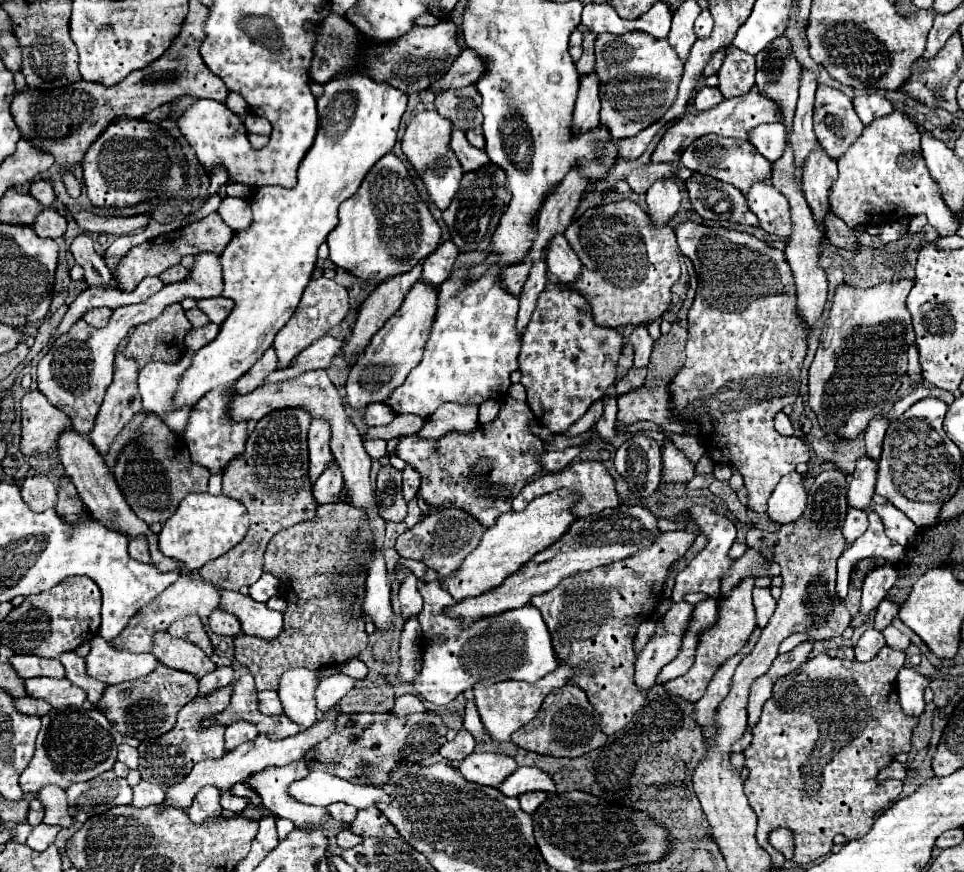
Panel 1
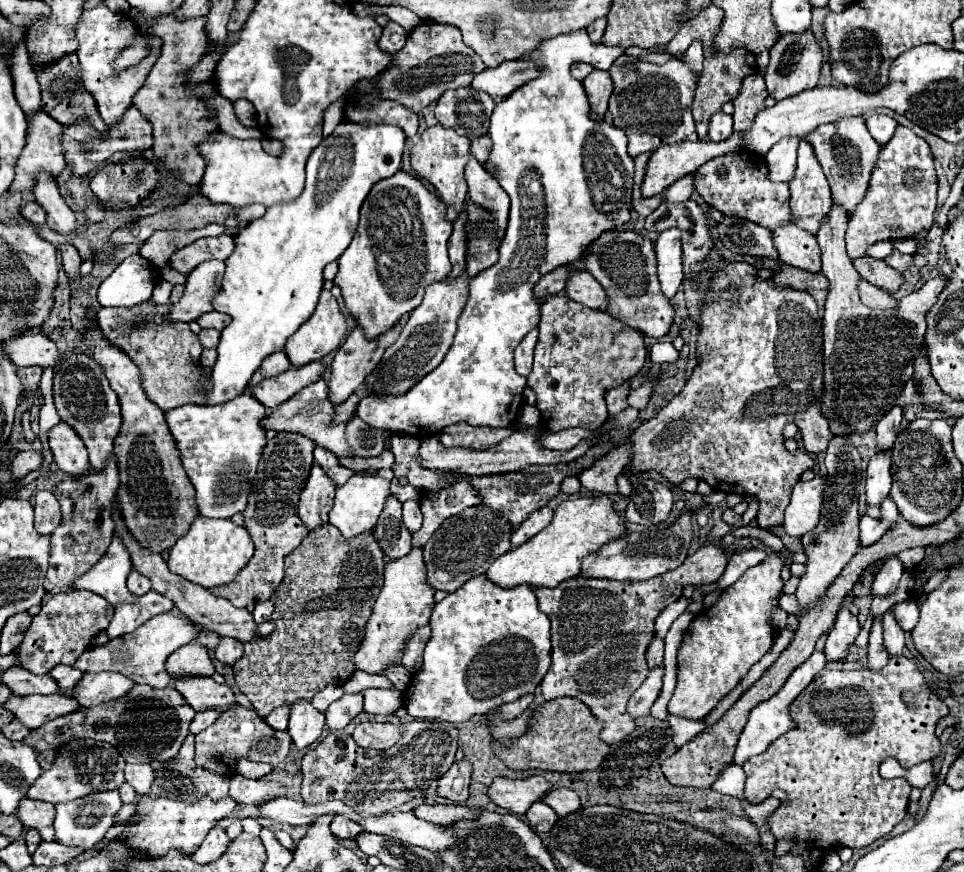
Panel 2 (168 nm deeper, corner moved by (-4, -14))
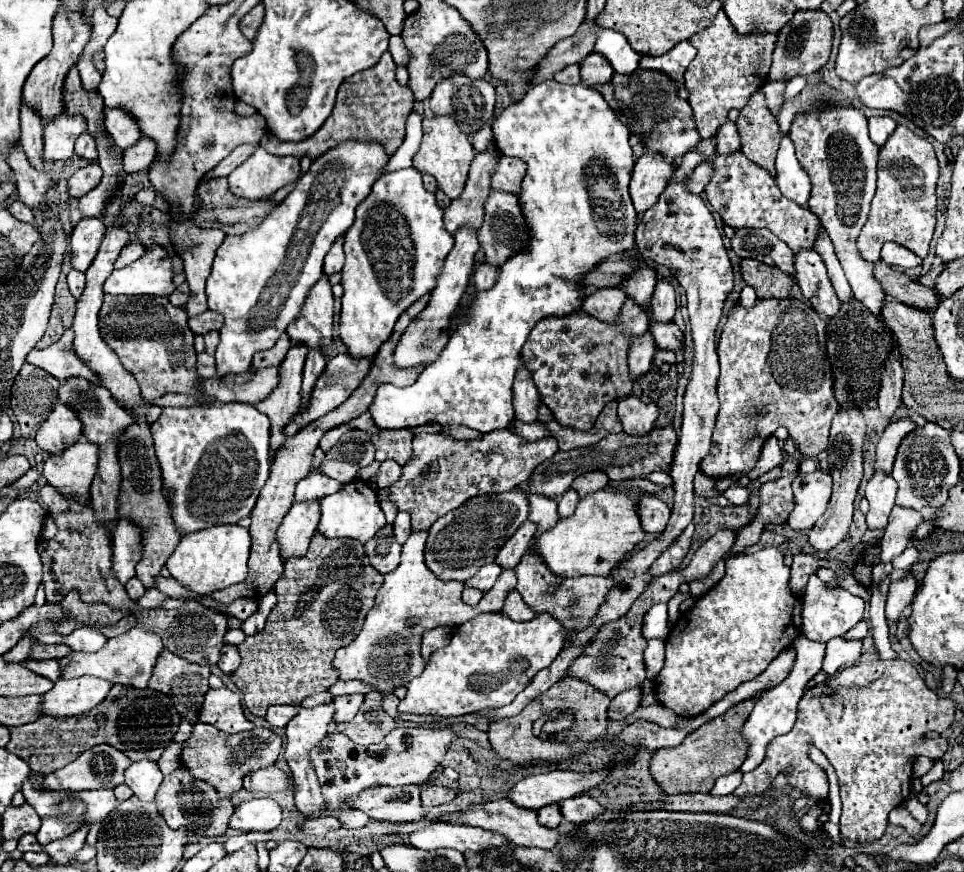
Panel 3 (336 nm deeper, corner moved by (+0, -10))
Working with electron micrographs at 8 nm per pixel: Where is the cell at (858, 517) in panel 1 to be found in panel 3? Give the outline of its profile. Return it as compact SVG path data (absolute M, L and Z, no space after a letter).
M876 472L872 480L866 486L866 498L870 502L870 512L866 516L866 524L870 530L886 528L890 512L894 508L894 496L896 496L898 484L892 476Z

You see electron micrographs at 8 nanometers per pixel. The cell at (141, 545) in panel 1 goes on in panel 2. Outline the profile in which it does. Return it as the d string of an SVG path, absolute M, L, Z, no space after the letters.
M132 570L130 576L128 576L128 590L134 594L134 596L144 596L148 590L150 590L150 580L146 576L142 576L140 572Z

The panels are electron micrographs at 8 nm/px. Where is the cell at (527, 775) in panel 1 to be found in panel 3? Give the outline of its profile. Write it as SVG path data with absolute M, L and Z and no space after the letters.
M580 794L580 796L572 796L568 800L562 800L560 810L562 810L564 820L580 824L584 820L592 820L592 818L600 816L604 808L596 800L592 800L590 796Z

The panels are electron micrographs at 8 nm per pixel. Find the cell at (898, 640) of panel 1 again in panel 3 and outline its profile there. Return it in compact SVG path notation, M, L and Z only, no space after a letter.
M906 576L904 580L892 582L888 600L886 600L886 618L888 622L898 622L902 610L912 602L912 596L916 594L916 580L912 576Z

